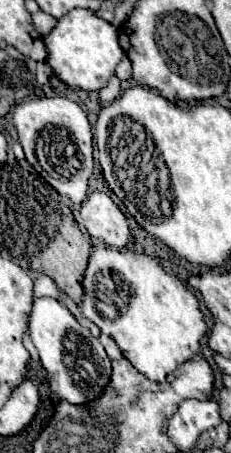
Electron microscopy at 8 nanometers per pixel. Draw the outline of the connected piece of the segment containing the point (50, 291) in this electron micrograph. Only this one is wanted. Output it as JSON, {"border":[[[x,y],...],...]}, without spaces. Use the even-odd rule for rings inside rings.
{"border":[[[39,274],[35,278],[35,296],[37,298],[41,298],[41,296],[53,296],[53,298],[57,298],[59,296],[59,290],[57,290],[55,282],[49,276]]]}

